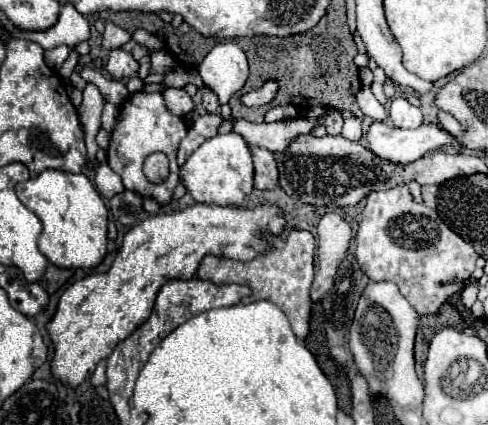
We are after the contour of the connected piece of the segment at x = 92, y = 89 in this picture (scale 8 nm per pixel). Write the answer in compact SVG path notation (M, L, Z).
M87 84L83 90L83 102L79 106L79 120L85 130L85 146L87 146L87 166L95 166L97 158L97 142L95 136L101 128L101 110L103 110L103 96L95 84Z

